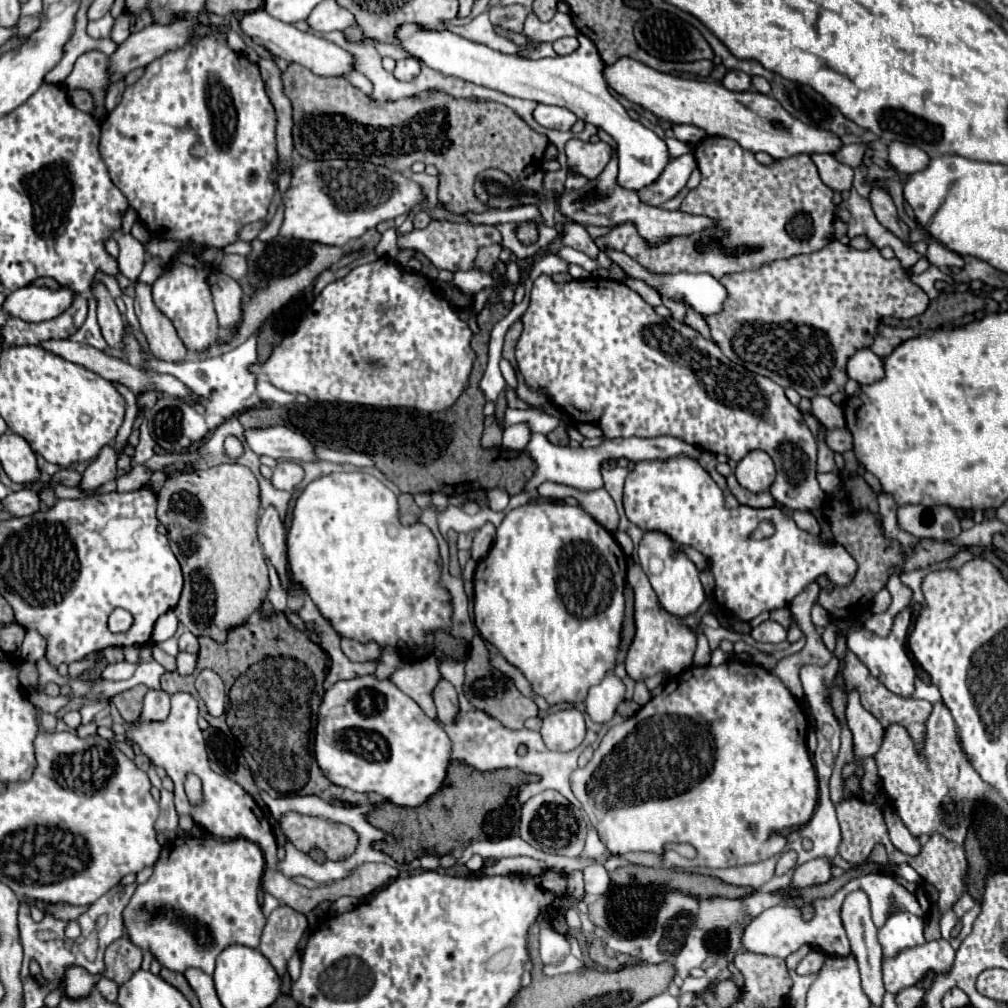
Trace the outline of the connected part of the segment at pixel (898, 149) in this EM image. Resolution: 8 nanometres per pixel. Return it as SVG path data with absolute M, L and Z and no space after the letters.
M891 141L889 143L889 163L897 171L901 171L905 175L911 175L911 173L923 171L929 163L929 157L927 157L925 151L921 151L915 145L907 145L907 143L901 143L901 141Z

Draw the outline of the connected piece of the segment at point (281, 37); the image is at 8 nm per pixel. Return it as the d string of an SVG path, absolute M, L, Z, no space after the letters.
M263 9L253 11L253 13L247 13L239 21L239 25L241 25L243 33L253 39L253 43L265 47L271 55L281 57L281 59L287 59L291 63L299 63L299 65L307 67L309 71L313 71L319 77L345 77L351 71L355 71L355 57L349 51L341 49L339 45L335 45L335 43L331 43L331 41L327 41L323 37L317 37L313 33L299 31L295 25L277 21L275 17L271 17Z

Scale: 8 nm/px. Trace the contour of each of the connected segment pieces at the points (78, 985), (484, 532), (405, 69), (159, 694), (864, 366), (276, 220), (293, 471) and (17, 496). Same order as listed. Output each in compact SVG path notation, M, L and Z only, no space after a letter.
M69 967L67 973L65 973L65 981L61 985L65 989L65 995L69 995L69 997L85 997L95 987L97 981L99 981L97 975L89 975L81 967Z
M485 523L479 531L479 535L475 535L475 541L473 541L473 547L471 547L471 557L475 561L479 561L481 557L487 555L487 551L491 549L491 543L495 539L495 527L491 523Z
M407 57L407 59L397 61L397 67L395 67L393 75L399 81L413 81L419 71L421 71L421 63L417 59L413 59L413 57Z
M149 689L145 695L141 719L145 721L163 721L169 715L169 695L161 689Z
M861 349L847 361L847 375L861 385L875 383L883 377L883 361L871 349Z
M283 205L279 206L276 211L273 219L268 223L268 225L260 232L258 238L261 241L271 241L276 238L279 234L279 229L281 227L284 215L284 207Z
M281 461L273 469L271 483L273 483L275 489L291 491L291 489L295 489L301 483L301 479L303 479L303 469L301 469L299 463L295 463L295 461Z
M21 489L17 493L11 493L1 503L13 517L33 515L43 507L43 501L39 499L39 493L33 491L33 489Z

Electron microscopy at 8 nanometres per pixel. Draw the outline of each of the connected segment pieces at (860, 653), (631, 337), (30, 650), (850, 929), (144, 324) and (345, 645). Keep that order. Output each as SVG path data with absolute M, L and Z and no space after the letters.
M903 609L895 617L889 637L877 637L869 629L853 629L847 635L847 649L853 651L865 663L865 667L871 671L873 677L877 677L889 691L901 697L909 697L913 693L913 679L915 679L915 667L905 651L905 631L909 631L909 623L911 623L911 613L909 609Z
M541 275L535 279L533 289L531 289L531 303L529 309L523 315L523 333L519 337L519 343L515 347L515 357L517 357L517 367L519 373L525 379L525 385L533 391L543 391L547 395L547 399L561 407L567 415L573 417L575 423L593 423L597 427L601 427L603 435L607 439L615 439L615 437L659 437L659 435L673 435L679 437L683 441L689 441L693 445L699 445L705 451L711 453L723 453L733 461L739 461L747 451L751 449L761 449L765 453L769 453L769 457L775 461L777 467L777 477L775 477L775 485L771 485L769 493L773 495L773 499L789 509L799 509L799 511L811 511L817 509L823 501L825 501L825 493L819 487L817 481L817 447L815 447L815 435L809 431L809 427L803 421L801 411L789 403L789 399L783 393L783 387L779 387L777 383L773 383L769 377L761 377L757 373L747 371L743 365L737 365L733 361L729 361L721 349L713 343L703 339L697 333L697 347L695 347L695 331L685 325L675 321L673 317L659 317L655 313L655 309L645 303L633 289L629 289L627 285L613 281L613 279L583 279L583 281L569 281L569 283L555 283L551 277Z
M27 631L25 641L21 645L21 659L35 663L45 655L45 639L37 631Z
M857 889L857 891L849 893L845 897L843 907L841 907L841 917L843 917L843 925L845 925L845 931L847 931L847 937L851 941L851 951L857 957L857 963L859 963L863 991L871 999L873 1005L881 1007L883 1005L883 995L885 995L883 973L881 973L881 959L883 959L883 955L881 955L881 945L877 941L877 927L873 925L871 911L869 911L869 895L863 889Z
M133 281L135 287L135 313L141 323L141 331L145 333L149 341L149 349L157 359L163 361L181 361L187 355L187 349L183 341L177 337L177 331L173 329L173 323L169 317L165 317L151 293L151 285L143 281Z
M343 637L341 649L351 661L369 661L369 659L379 659L379 655L381 655L381 647L375 641L361 643L361 641Z

